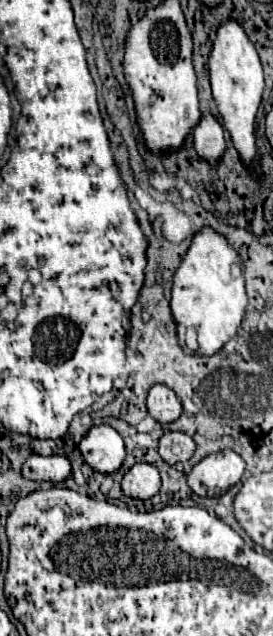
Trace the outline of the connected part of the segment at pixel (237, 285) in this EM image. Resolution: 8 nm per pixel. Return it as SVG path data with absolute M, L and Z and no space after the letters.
M204 226L194 238L182 258L172 284L172 316L178 324L178 334L184 338L188 326L198 328L198 352L216 354L238 330L248 298L244 290L242 258L228 242L228 238L210 226Z

